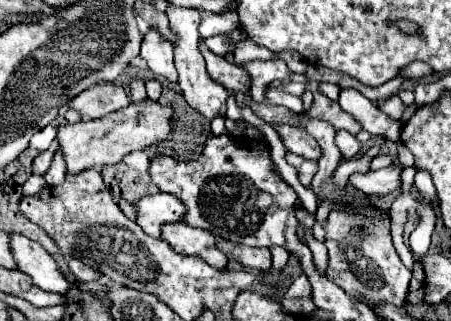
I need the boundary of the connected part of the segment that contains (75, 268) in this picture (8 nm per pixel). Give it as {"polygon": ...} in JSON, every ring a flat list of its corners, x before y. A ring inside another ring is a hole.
{"polygon":[[69,260,67,264,69,264,71,274,73,274,77,280,81,280,81,282,91,282,91,280,97,280,97,278,101,276,97,270,85,266,81,260]]}

